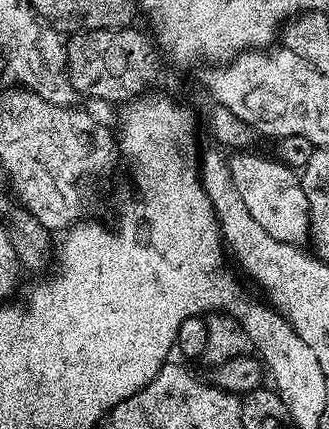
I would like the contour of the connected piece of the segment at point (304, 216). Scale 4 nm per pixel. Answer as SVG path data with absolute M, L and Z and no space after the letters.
M235 152L230 155L227 167L249 208L253 220L273 236L273 240L303 244L308 241L311 232L309 204L305 200L300 175L282 160L274 162L271 158L262 158L256 152Z

